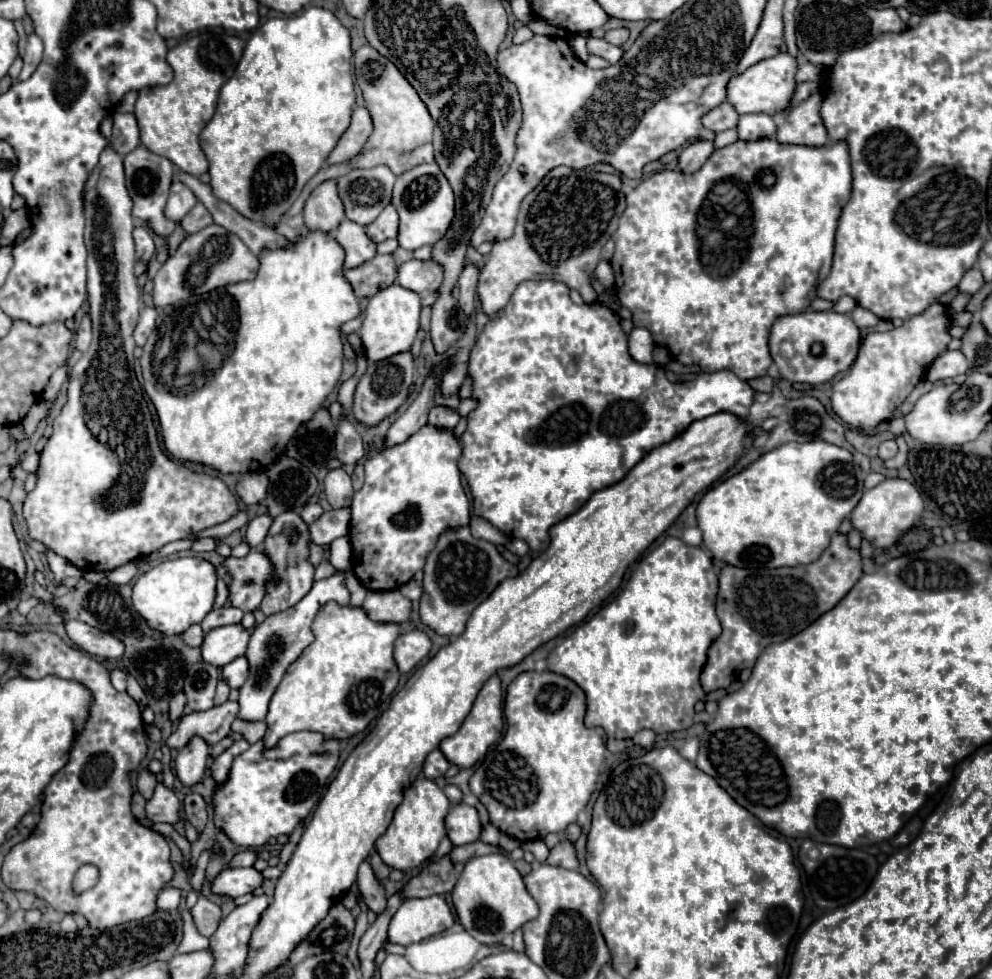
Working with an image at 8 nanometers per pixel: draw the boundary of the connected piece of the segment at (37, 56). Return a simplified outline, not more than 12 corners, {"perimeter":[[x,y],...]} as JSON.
{"perimeter":[[28,35],[20,81],[28,79],[42,61],[42,41]]}

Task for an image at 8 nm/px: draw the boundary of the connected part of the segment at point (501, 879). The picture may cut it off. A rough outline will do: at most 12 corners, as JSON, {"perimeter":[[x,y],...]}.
{"perimeter":[[466,863],[452,891],[462,927],[484,945],[536,919],[514,863]]}

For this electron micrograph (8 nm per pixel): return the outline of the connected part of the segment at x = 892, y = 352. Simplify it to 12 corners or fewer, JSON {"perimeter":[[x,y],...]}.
{"perimeter":[[934,303],[870,333],[832,385],[832,411],[872,431],[946,351]]}

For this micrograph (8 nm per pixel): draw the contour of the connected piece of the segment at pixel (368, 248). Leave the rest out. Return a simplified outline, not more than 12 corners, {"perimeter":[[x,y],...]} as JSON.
{"perimeter":[[344,219],[332,237],[342,245],[344,267],[354,269],[376,255],[364,227]]}

